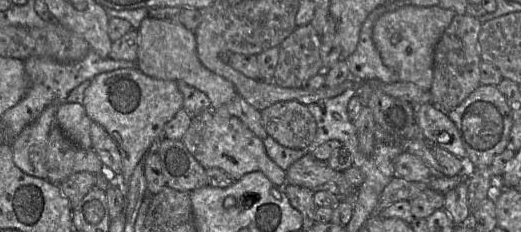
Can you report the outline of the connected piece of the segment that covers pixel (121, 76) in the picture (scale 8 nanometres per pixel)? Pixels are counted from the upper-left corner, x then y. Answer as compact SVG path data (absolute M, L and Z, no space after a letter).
M138 67L117 69L95 76L89 81L84 92L82 105L91 121L100 124L116 142L122 159L122 177L128 184L126 200L129 196L129 186L135 167L143 161L146 154L154 150L156 144L164 137L165 125L183 108L183 96L177 82L159 80L144 74Z

